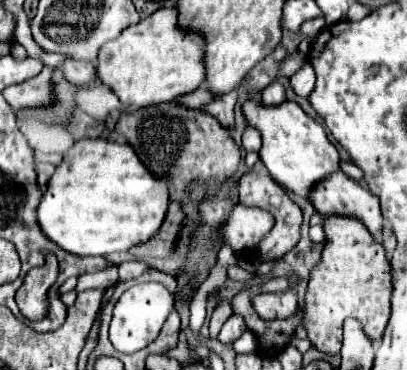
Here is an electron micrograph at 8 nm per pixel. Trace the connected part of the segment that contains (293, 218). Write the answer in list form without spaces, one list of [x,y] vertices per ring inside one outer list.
[[[252,166],[252,170],[240,178],[240,188],[238,190],[240,190],[240,204],[244,204],[244,206],[258,206],[258,208],[262,208],[262,210],[266,210],[266,212],[270,212],[274,216],[272,230],[266,232],[266,236],[262,236],[262,242],[258,242],[258,246],[254,248],[258,258],[262,262],[276,262],[276,260],[280,260],[300,240],[302,210],[298,208],[298,204],[294,204],[290,200],[286,190],[278,182],[274,182],[274,178],[270,178],[270,172],[264,166]]]

